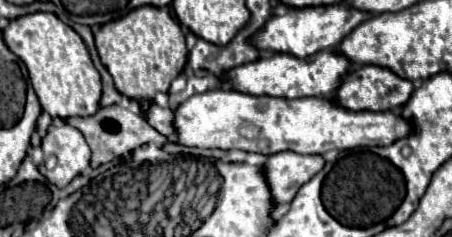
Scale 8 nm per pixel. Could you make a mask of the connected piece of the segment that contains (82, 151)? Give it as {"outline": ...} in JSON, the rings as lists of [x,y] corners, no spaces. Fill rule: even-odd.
{"outline":[[[57,122],[53,130],[41,138],[41,146],[45,156],[57,156],[57,166],[53,170],[39,166],[39,172],[49,180],[49,184],[57,188],[67,186],[75,176],[83,174],[89,168],[91,150],[83,134],[79,134],[79,130],[67,122]]]}

